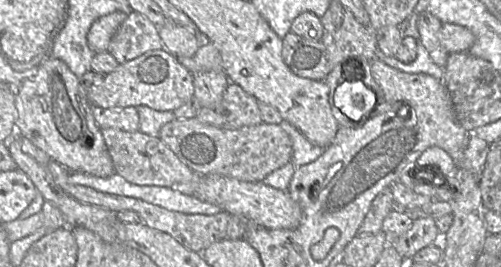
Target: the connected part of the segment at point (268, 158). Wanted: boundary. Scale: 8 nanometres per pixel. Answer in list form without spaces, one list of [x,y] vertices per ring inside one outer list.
[[[197,117],[177,119],[165,124],[159,138],[187,167],[199,175],[217,174],[244,182],[261,182],[270,173],[285,166],[292,159],[292,141],[279,124],[262,122],[239,129],[222,129],[202,123]]]

